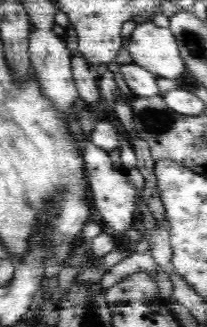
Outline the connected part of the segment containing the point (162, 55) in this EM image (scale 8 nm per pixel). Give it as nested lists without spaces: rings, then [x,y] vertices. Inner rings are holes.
[[[150,19],[136,24],[128,39],[128,50],[133,63],[157,76],[177,80],[187,70],[171,29],[159,27]]]

